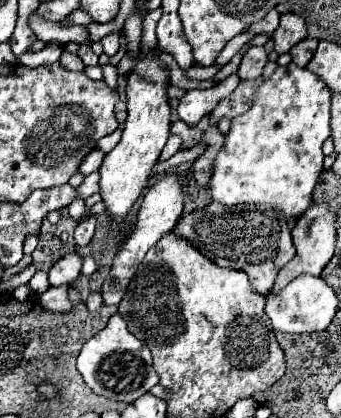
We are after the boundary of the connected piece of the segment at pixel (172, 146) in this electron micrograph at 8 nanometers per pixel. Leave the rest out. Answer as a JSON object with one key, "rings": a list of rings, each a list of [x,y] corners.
{"rings":[[[170,136],[168,142],[166,142],[166,146],[164,146],[164,150],[162,150],[162,154],[160,154],[160,162],[166,162],[166,160],[168,160],[170,156],[174,156],[178,150],[180,150],[180,138]]]}

